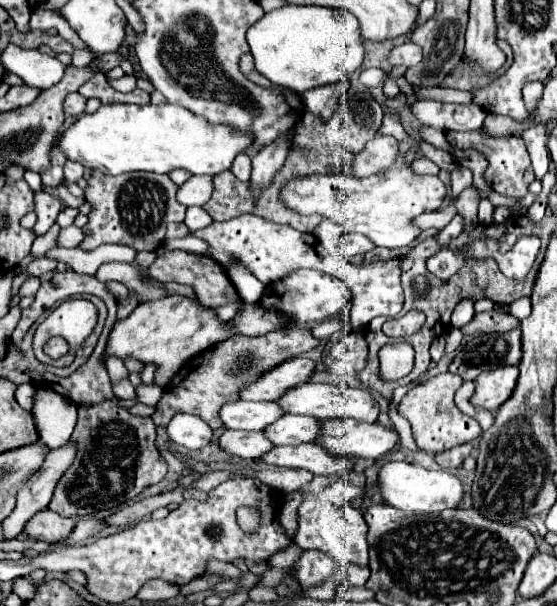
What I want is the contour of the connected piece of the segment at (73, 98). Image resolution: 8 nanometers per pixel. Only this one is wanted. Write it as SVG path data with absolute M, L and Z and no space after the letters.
M69 93L65 99L65 115L81 115L85 111L87 99L79 93Z

